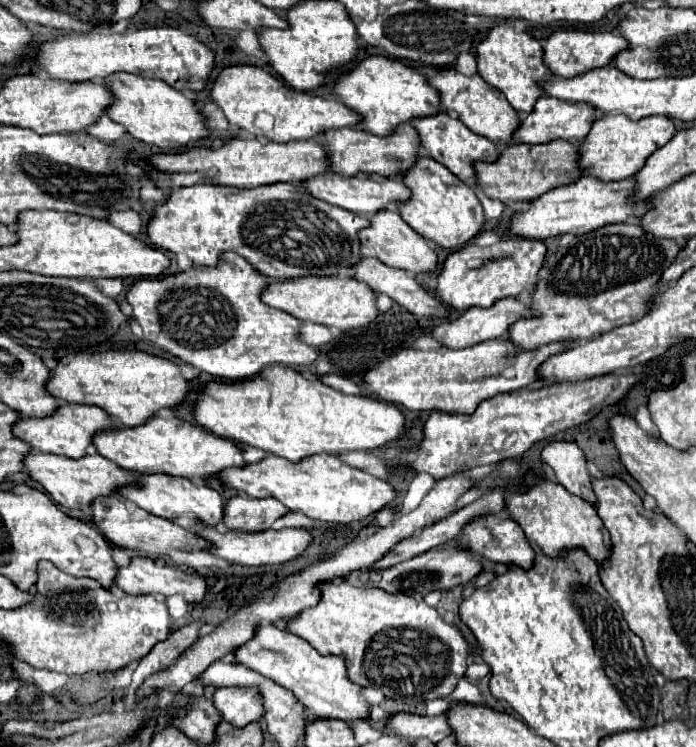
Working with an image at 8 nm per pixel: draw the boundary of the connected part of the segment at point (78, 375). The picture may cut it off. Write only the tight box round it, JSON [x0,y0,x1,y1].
[46,351,192,427]

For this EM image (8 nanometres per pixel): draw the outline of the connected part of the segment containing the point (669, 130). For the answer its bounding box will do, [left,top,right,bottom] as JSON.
[578,113,676,181]

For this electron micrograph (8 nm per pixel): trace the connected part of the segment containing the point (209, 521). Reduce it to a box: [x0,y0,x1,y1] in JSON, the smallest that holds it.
[118,473,224,529]

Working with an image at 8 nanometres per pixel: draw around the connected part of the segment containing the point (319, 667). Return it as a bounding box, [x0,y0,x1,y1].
[234,625,370,721]

